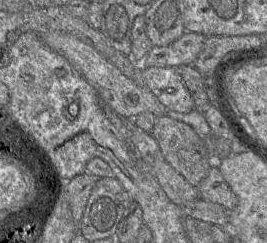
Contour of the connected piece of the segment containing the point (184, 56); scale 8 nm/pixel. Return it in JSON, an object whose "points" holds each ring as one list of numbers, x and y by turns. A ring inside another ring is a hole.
{"points":[[185,31,178,40,168,46,153,46,139,65,141,68,177,68,182,65,193,65,205,39,206,37,202,34]]}

